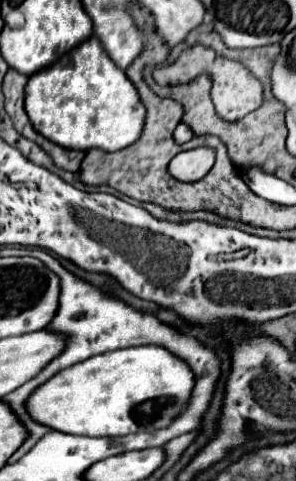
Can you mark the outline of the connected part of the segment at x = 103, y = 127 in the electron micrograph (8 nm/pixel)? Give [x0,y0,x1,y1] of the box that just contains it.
[25,37,145,151]

